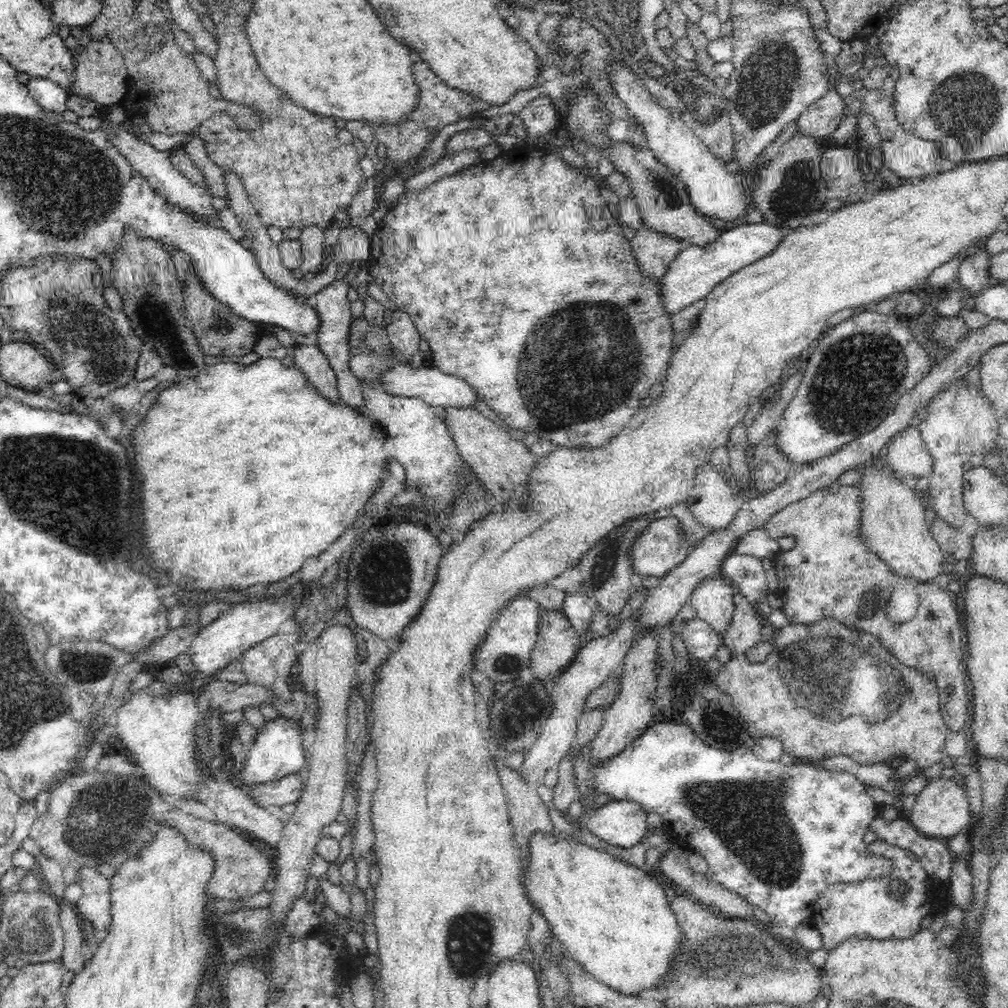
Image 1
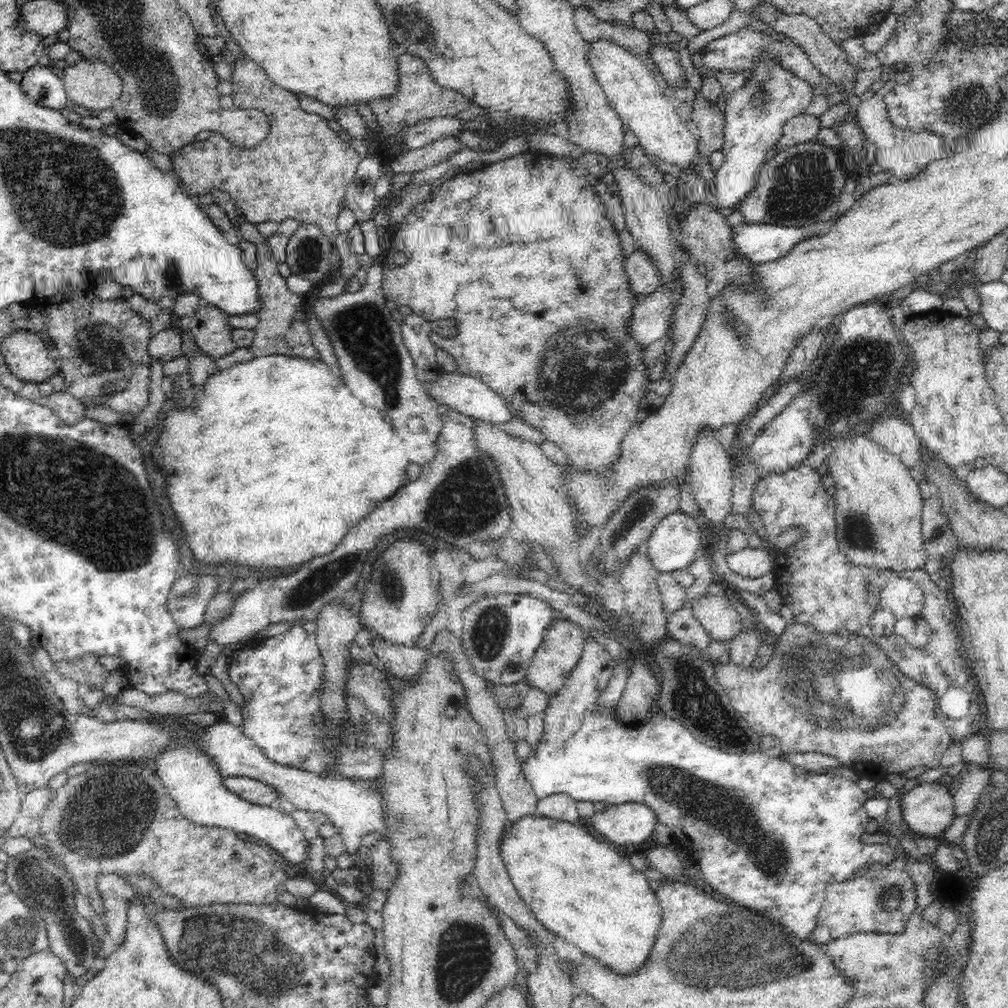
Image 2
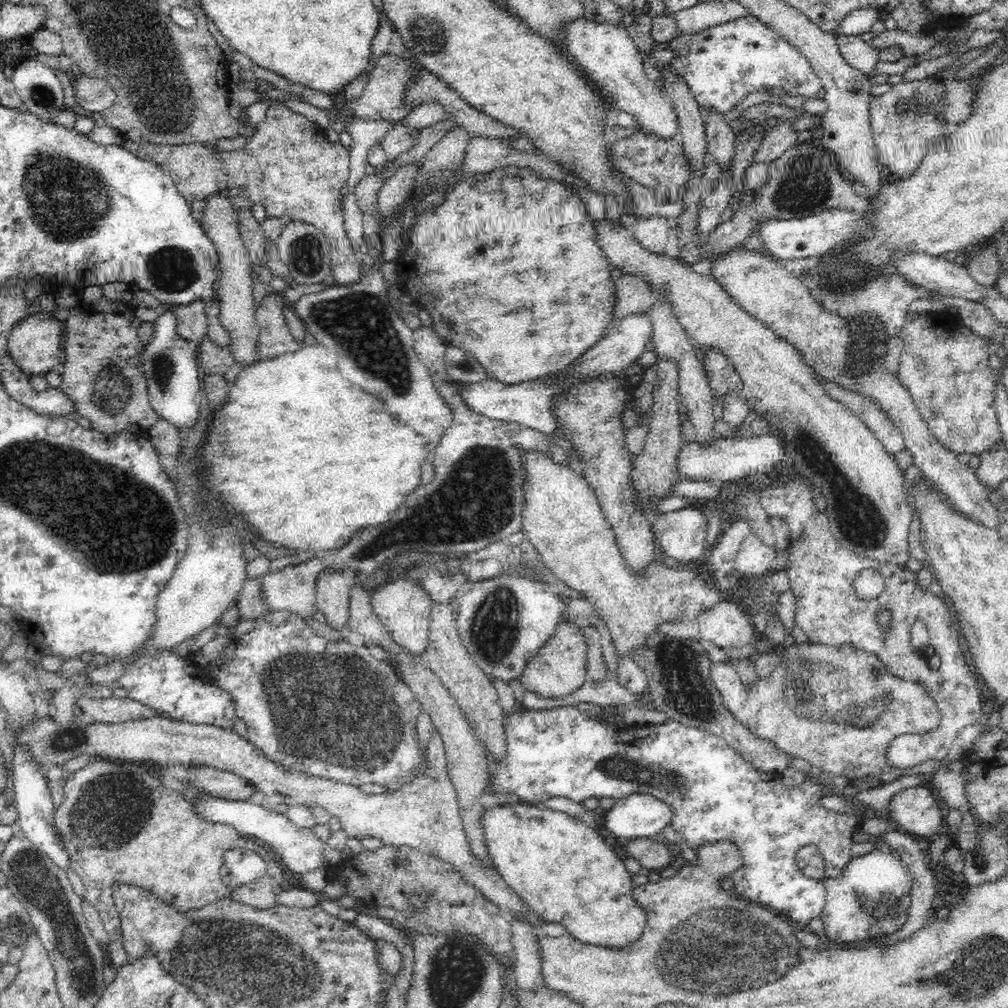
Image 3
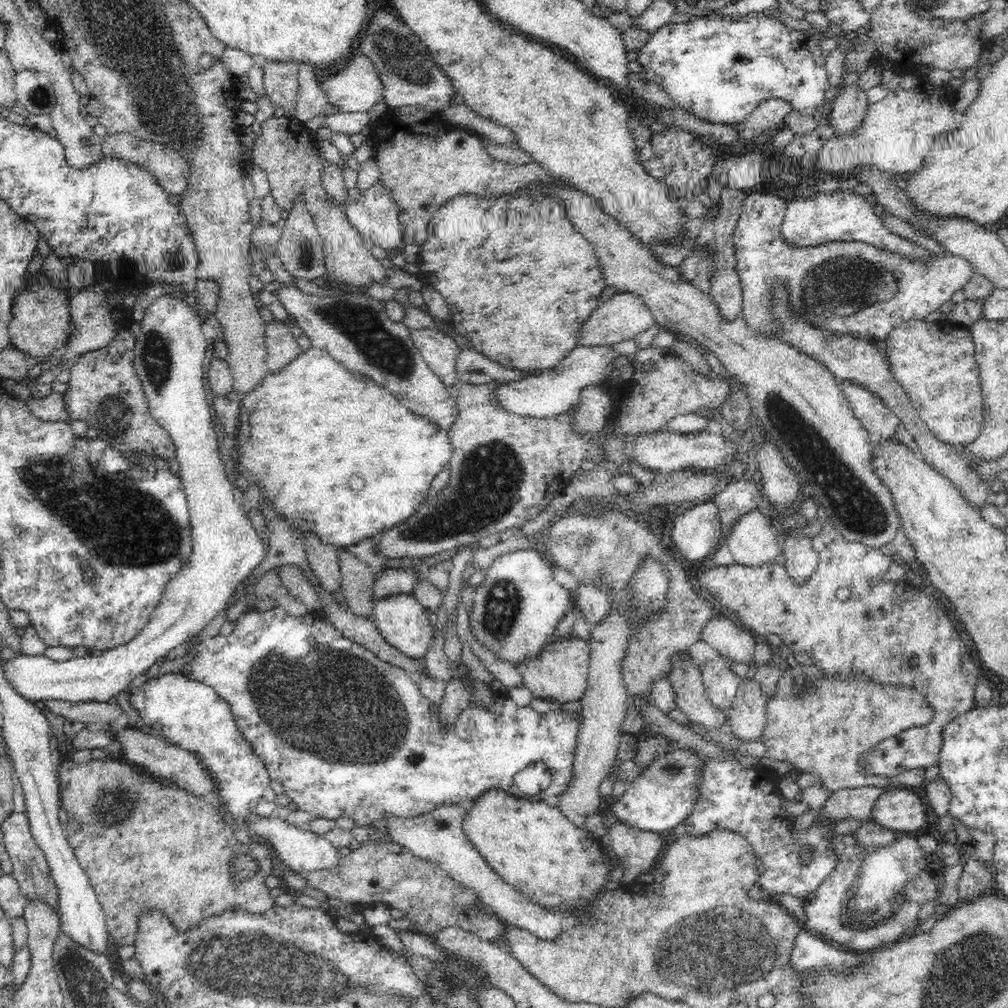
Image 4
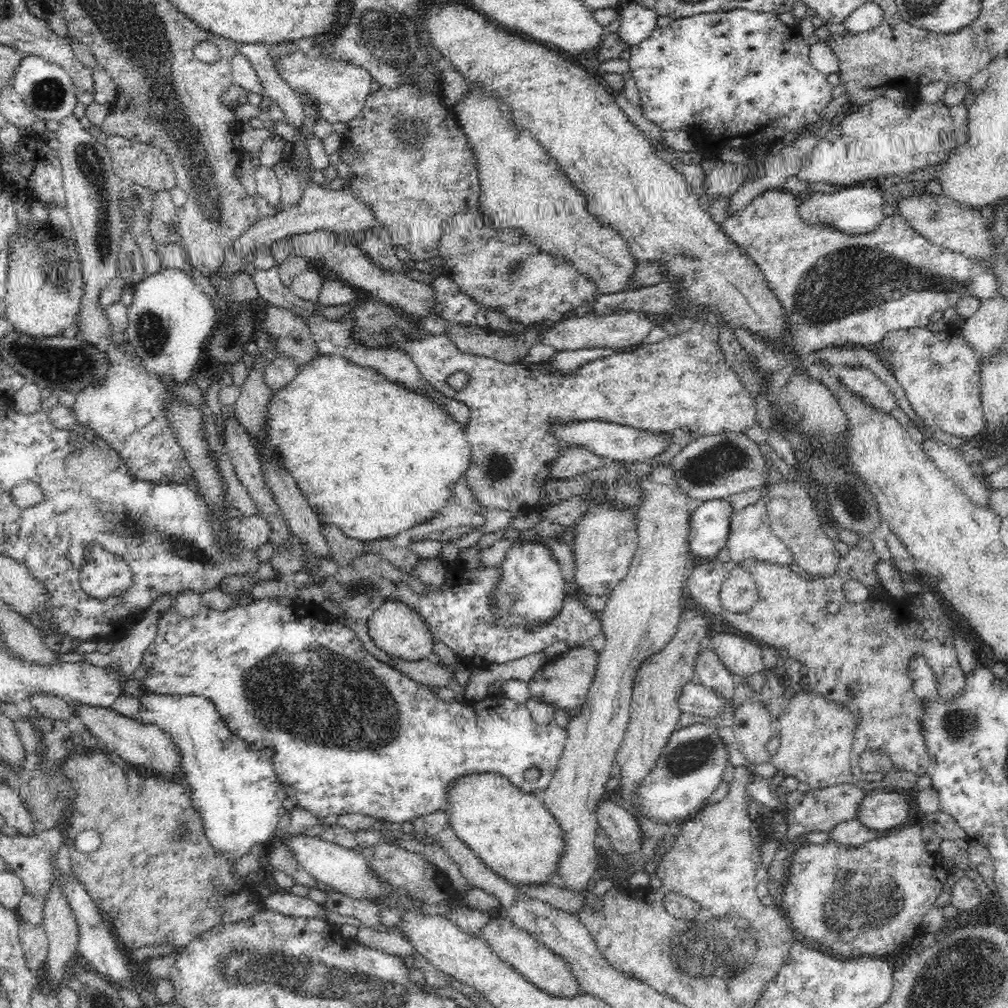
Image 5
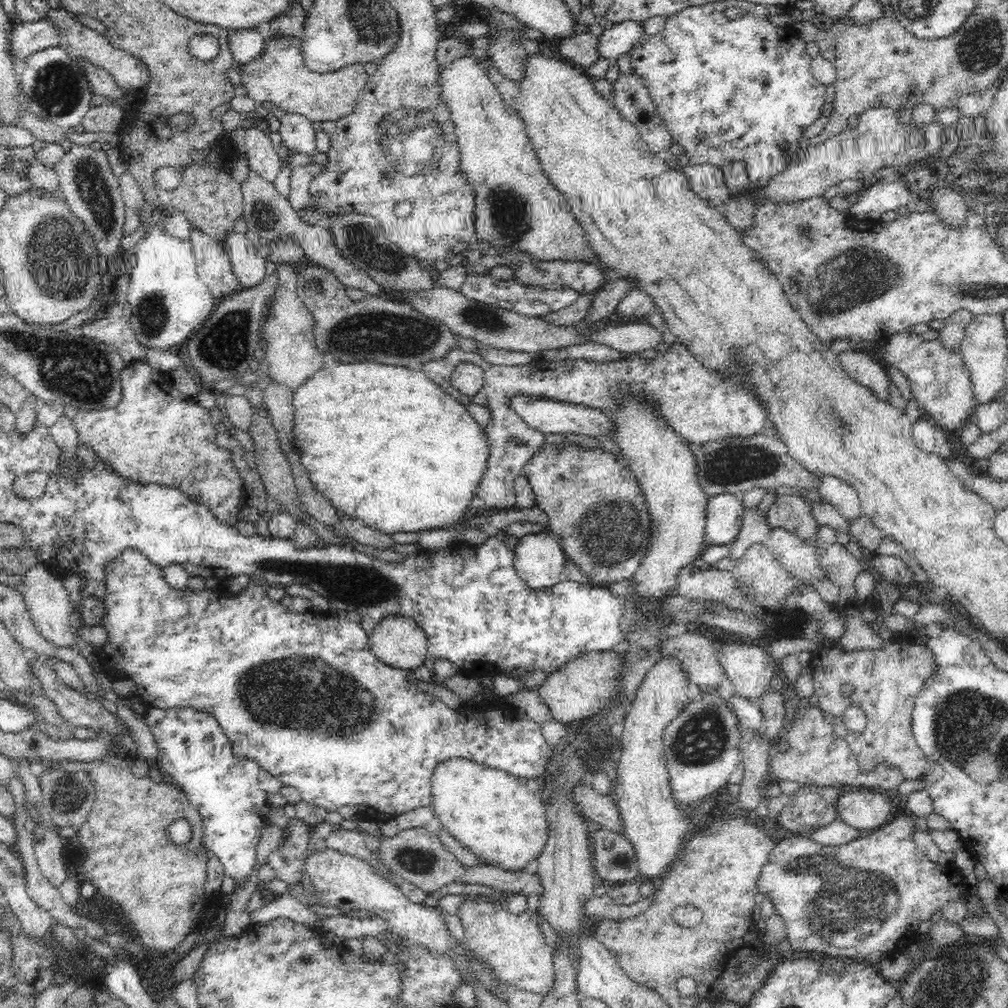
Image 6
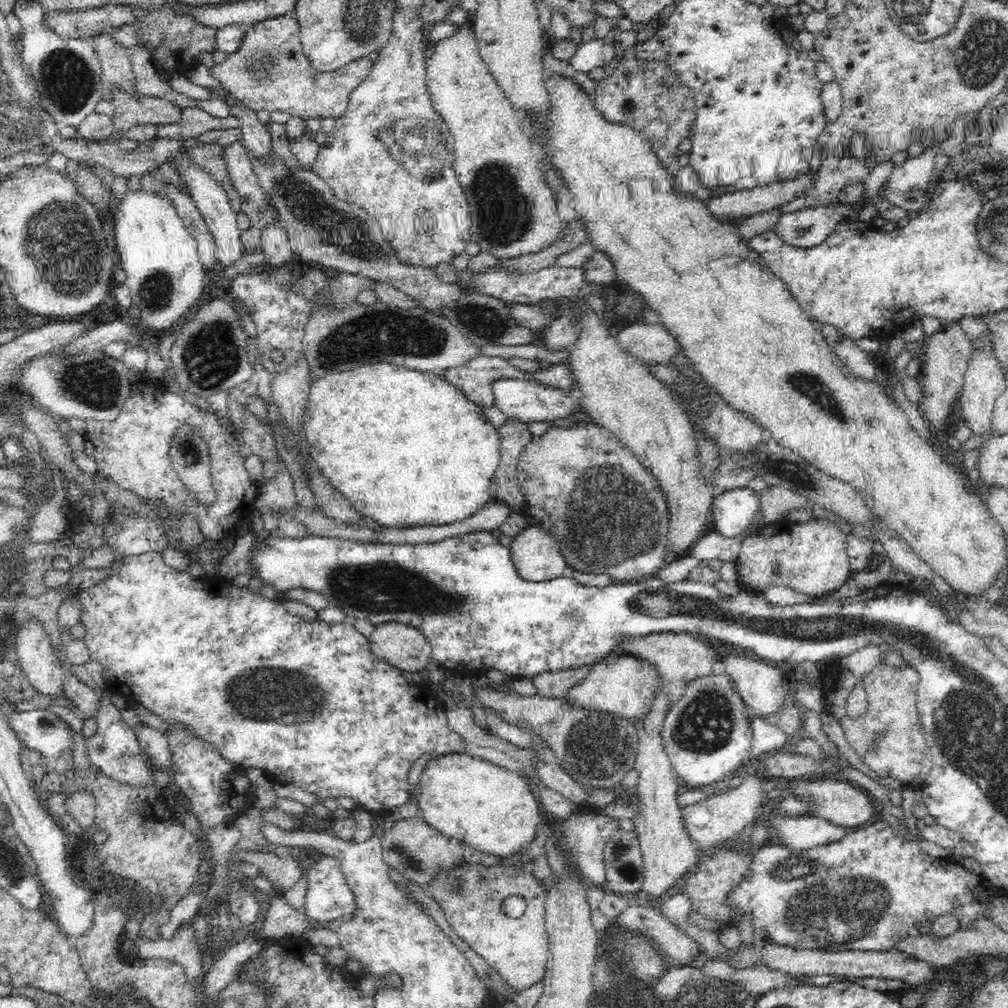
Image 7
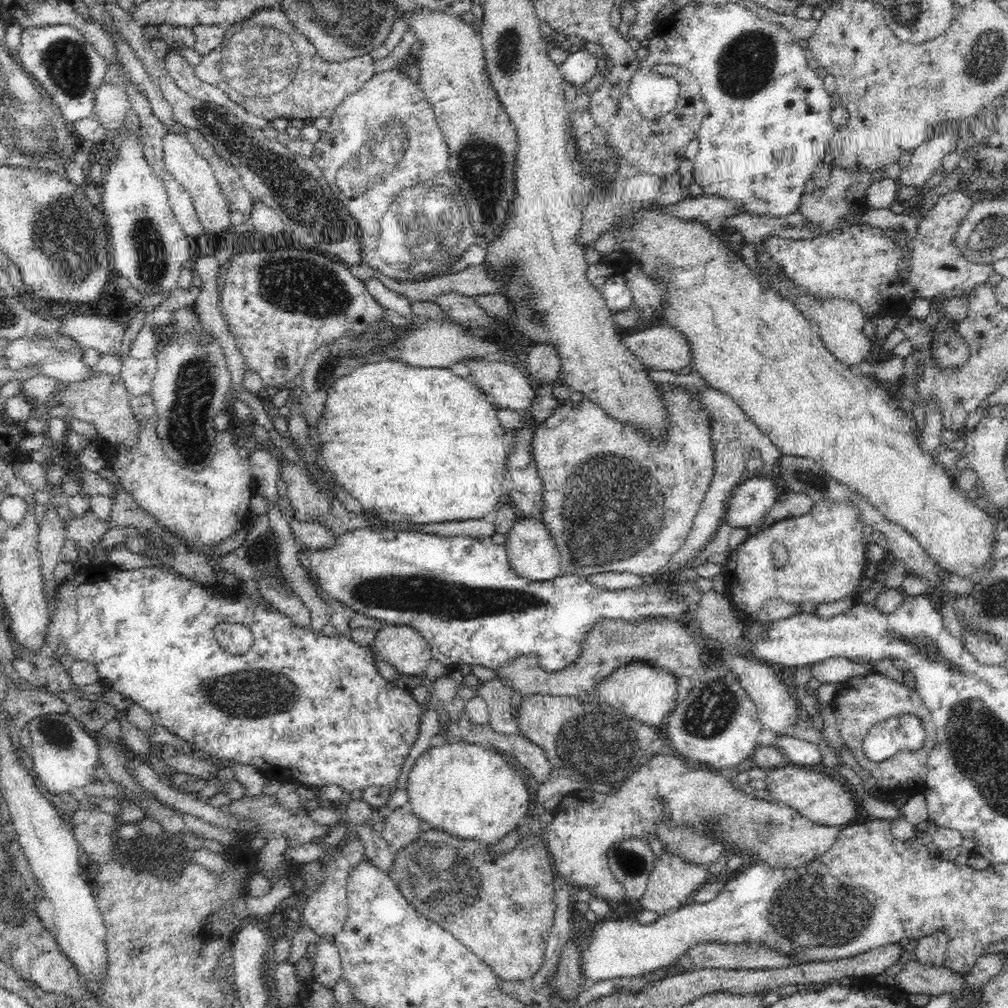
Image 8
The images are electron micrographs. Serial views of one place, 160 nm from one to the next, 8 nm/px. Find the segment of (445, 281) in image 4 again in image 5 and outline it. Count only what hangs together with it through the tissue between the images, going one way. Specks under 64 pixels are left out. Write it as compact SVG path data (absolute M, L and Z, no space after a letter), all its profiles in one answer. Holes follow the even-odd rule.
M476 206L447 219L442 226L438 256L443 258L442 275L454 280L478 306L502 310L500 313L508 317L512 330L499 332L502 336L519 335L521 331L532 328L536 322L547 320L545 327L539 330L541 333L562 322L568 312L596 296L597 284L580 273L572 262L540 250L519 228L498 230L488 226L486 218L480 207ZM514 264L520 266L508 272Z

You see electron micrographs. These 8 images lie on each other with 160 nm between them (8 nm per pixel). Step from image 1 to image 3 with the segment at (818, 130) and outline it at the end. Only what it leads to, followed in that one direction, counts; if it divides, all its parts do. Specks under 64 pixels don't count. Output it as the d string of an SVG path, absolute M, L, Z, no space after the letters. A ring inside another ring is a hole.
M780 119L780 122L766 136L760 148L754 152L752 163L767 163L776 161L784 152L796 147L800 142L800 132L790 127L790 121Z

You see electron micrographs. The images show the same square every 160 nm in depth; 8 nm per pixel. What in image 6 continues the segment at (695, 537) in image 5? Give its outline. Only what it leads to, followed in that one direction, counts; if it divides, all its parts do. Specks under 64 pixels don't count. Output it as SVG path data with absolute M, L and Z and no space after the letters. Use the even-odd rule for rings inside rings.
M720 493L710 497L706 508L704 541L709 545L731 544L742 528L745 510L740 495Z

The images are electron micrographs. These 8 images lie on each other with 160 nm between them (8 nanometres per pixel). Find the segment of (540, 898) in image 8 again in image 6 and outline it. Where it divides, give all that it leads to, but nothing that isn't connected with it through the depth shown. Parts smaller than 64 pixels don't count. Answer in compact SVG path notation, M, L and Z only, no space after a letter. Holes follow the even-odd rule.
M471 895L458 906L457 916L462 922L467 946L493 970L499 982L534 994L550 992L554 982L553 950L538 927L539 909L514 914L508 911L504 900L495 903Z

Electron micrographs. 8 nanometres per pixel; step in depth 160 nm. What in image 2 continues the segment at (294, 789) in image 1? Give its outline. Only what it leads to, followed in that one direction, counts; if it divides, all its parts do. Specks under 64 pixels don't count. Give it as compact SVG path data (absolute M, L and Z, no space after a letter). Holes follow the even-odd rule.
M224 776L222 784L238 796L242 800L248 800L252 804L259 804L262 806L273 806L281 800L279 792L269 784L264 784L259 780L252 778Z

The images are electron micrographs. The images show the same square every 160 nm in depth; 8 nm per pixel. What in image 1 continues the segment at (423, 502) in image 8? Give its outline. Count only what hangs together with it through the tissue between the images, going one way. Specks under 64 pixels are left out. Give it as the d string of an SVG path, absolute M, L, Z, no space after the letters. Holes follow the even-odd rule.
M272 357L259 358L255 363L244 365L234 362L221 362L213 365L207 365L202 372L198 372L196 376L190 376L189 380L185 383L176 383L164 388L156 399L154 404L148 408L146 417L144 420L132 431L133 438L136 440L136 446L134 446L134 464L136 464L136 472L138 472L138 478L142 482L142 516L144 516L144 546L150 550L148 552L148 562L154 570L158 572L164 572L168 576L169 580L174 584L177 584L180 589L184 590L222 590L225 592L228 587L233 588L234 592L244 591L244 588L250 588L254 584L266 584L270 585L272 582L278 582L282 578L286 578L294 572L298 572L310 558L318 558L336 539L343 535L350 527L351 524L359 516L360 512L364 508L364 505L376 492L380 489L380 484L384 480L384 472L386 472L386 464L388 464L388 458L398 458L398 450L390 441L390 437L386 435L386 431L380 427L374 417L374 413L370 410L360 413L356 409L352 409L348 403L344 401L338 401L332 403L328 401L320 391L308 380L306 373L302 372L299 367L288 367L282 364L280 359Z

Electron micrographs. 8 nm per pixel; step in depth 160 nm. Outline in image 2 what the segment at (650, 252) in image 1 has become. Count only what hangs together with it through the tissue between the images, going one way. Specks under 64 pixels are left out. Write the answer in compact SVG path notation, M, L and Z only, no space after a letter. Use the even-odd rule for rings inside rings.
M635 248L635 251L625 258L623 267L630 282L631 293L636 299L640 297L641 300L661 286L658 271L643 250Z

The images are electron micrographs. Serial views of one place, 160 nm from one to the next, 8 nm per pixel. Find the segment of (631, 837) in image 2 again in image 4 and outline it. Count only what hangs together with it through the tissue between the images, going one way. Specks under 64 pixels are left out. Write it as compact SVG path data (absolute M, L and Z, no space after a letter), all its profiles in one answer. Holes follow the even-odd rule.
M676 750L670 752L650 764L639 777L636 777L629 785L625 793L612 804L612 814L618 821L624 821L626 825L648 832L655 832L669 837L672 830L678 824L692 814L696 804L696 794L702 782L700 769L703 766L703 758L693 750Z

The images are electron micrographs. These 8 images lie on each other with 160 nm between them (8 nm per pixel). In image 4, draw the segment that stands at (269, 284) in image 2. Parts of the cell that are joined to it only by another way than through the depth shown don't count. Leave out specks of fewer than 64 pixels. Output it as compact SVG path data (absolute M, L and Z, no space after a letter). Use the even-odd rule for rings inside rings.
M277 320L265 326L266 367L274 374L280 372L286 364L290 364L298 354L304 352L287 325Z

